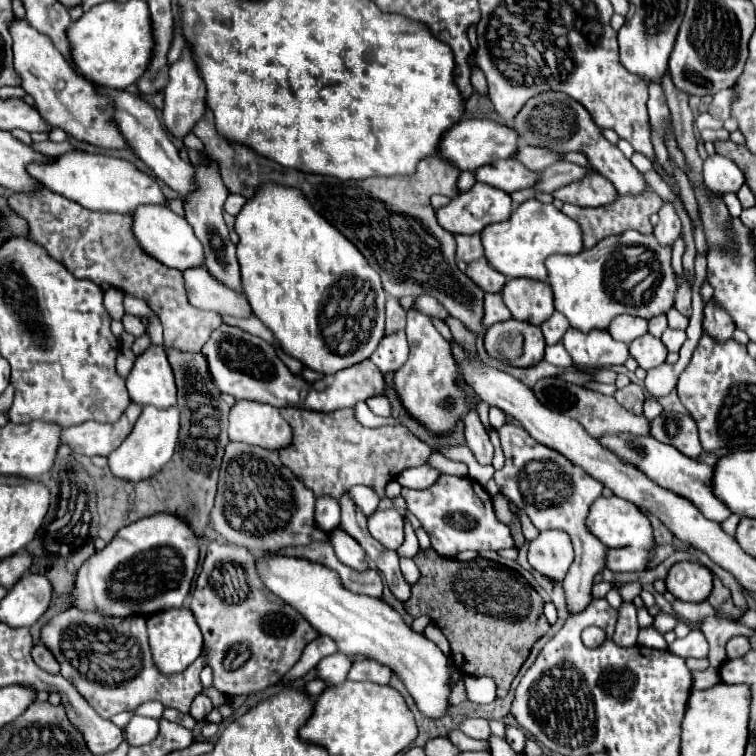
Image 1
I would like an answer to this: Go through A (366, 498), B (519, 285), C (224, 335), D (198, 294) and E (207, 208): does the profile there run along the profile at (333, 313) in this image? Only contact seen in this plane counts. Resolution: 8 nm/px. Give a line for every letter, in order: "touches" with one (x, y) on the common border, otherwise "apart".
A: apart
B: apart
C: touches (348, 368)
D: touches (248, 303)
E: touches (239, 268)

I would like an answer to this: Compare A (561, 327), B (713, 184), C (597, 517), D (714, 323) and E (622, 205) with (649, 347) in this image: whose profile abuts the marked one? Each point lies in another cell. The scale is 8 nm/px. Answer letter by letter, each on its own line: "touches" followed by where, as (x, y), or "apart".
A: apart
B: apart
C: apart
D: apart
E: apart

